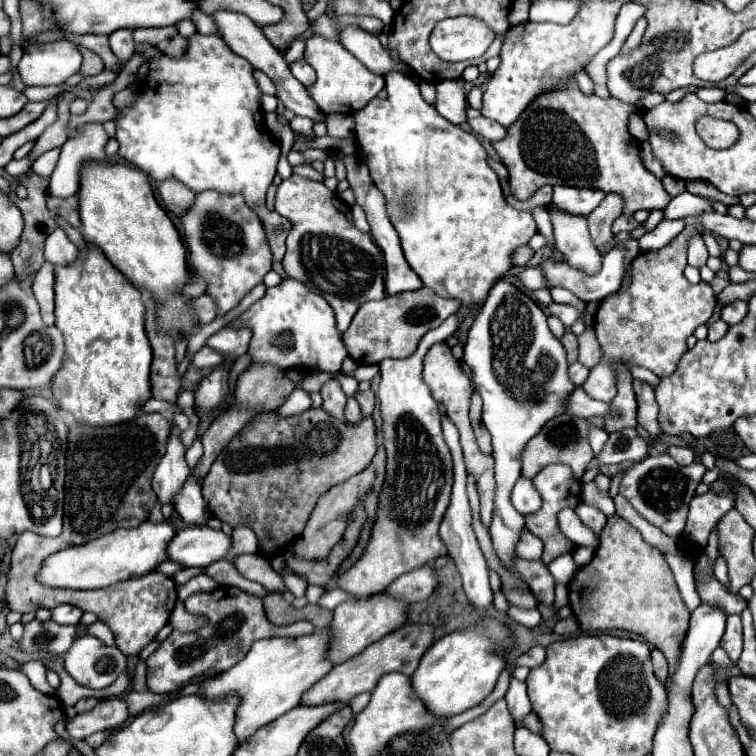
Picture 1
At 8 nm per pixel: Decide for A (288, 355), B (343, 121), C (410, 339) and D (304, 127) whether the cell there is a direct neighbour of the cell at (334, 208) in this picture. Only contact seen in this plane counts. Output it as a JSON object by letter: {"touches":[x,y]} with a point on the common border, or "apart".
{"A":{"touches":[322,297]},"B":"apart","C":{"touches":[359,307]},"D":"apart"}

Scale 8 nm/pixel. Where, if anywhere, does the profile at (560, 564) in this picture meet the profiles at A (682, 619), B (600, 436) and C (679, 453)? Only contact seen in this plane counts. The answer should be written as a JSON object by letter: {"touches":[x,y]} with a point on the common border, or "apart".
{"A":{"touches":[573,577]},"B":"apart","C":"apart"}

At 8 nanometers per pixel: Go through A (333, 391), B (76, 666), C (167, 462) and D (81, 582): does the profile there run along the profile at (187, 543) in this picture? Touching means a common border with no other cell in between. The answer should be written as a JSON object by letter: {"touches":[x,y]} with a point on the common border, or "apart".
{"A":"apart","B":"apart","C":"apart","D":{"touches":[167,543]}}

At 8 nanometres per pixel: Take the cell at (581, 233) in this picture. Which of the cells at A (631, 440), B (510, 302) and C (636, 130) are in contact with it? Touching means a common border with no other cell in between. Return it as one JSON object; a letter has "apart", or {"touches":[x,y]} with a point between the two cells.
{"A":"apart","B":"apart","C":"apart"}

